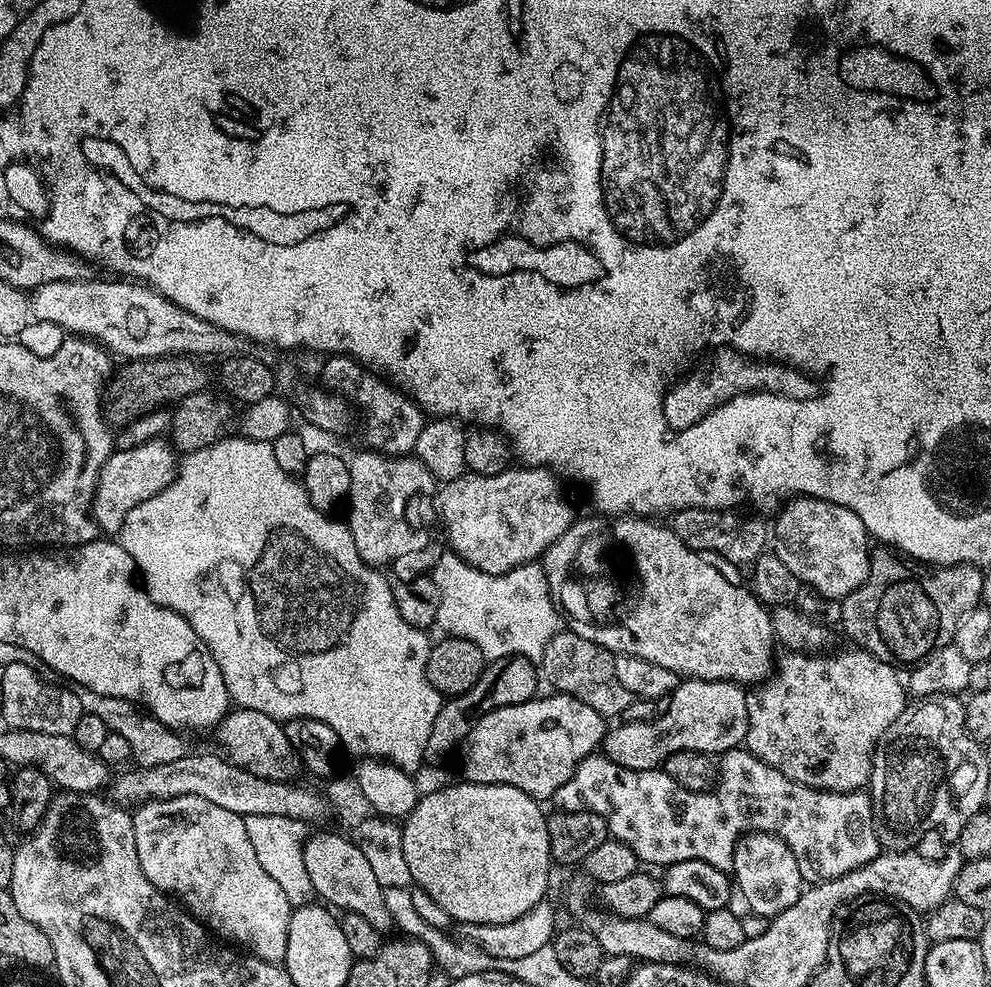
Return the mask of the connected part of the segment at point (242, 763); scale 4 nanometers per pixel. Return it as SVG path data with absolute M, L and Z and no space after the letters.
M233 707L220 721L214 735L224 743L222 752L228 760L258 778L292 782L297 779L295 776L302 772L300 758L290 746L290 738L286 738L283 723L270 718L270 714Z

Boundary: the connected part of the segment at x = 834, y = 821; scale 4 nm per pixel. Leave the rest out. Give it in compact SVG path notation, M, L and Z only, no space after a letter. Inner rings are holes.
M741 746L731 748L730 751L723 753L718 760L718 779L715 785L706 792L691 792L686 790L674 778L670 778L662 770L651 768L650 770L630 770L626 766L618 766L618 762L610 762L610 758L603 754L593 754L584 756L582 762L578 762L578 766L574 770L574 774L566 782L562 782L562 786L558 786L558 790L550 797L551 803L559 811L566 810L590 810L594 814L598 814L606 822L608 827L608 835L611 839L626 842L626 846L630 846L630 850L634 850L636 857L645 865L660 864L659 866L667 866L674 862L686 862L687 860L701 860L702 862L710 862L710 866L714 866L718 870L726 873L732 871L732 859L734 858L734 846L739 842L741 836L745 832L770 832L780 837L786 842L786 846L790 846L790 850L794 854L795 860L798 862L799 873L802 874L805 883L813 884L822 881L833 880L842 874L846 874L855 868L861 868L866 862L870 862L875 856L880 855L882 849L880 839L876 836L876 812L872 809L872 798L867 791L859 792L819 792L816 788L810 786L802 786L798 782L794 782L790 778L786 778L786 774L782 774L778 770L774 770L770 766L766 766L766 762L762 762L753 752Z

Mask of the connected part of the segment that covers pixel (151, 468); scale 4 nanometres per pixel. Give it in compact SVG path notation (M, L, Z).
M164 438L147 440L145 444L124 446L121 452L120 449L113 451L112 455L106 458L96 479L91 513L97 529L104 534L119 533L126 514L130 514L134 506L146 502L146 498L154 498L154 494L166 490L177 471L177 449Z

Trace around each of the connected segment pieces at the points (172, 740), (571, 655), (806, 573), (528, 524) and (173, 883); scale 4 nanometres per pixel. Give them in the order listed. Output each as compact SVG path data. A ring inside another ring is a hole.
M81 684L75 685L74 690L86 712L102 718L109 732L117 732L122 734L122 738L126 738L126 743L132 751L132 760L139 767L169 765L190 752L190 746L180 737L181 733L177 729L166 727L162 721L148 715L143 707L133 704L131 700L98 694Z
M561 630L546 642L546 650L538 662L542 676L553 684L557 693L578 698L578 702L586 702L598 710L605 718L623 717L626 706L634 697L630 690L625 690L614 671L614 654L603 648L598 642L590 642L590 638L582 638L582 634L574 634L570 630Z
M797 496L783 505L784 509L776 516L776 532L774 528L774 553L782 560L783 565L800 581L801 585L829 600L841 601L849 596L862 582L866 582L866 574L870 574L870 537L866 526L862 526L862 518L854 514L854 510L846 510L846 506L838 506L829 500L819 500L813 496Z
M509 466L498 474L465 471L463 476L441 483L436 490L434 507L442 521L442 532L444 528L448 535L448 544L452 547L449 549L470 566L495 576L539 561L574 519L572 504L559 482L557 473L543 466Z
M184 796L141 804L132 825L138 862L158 891L179 901L213 933L237 940L232 942L259 960L283 961L294 906L282 894L282 886L262 870L243 816L203 798Z

